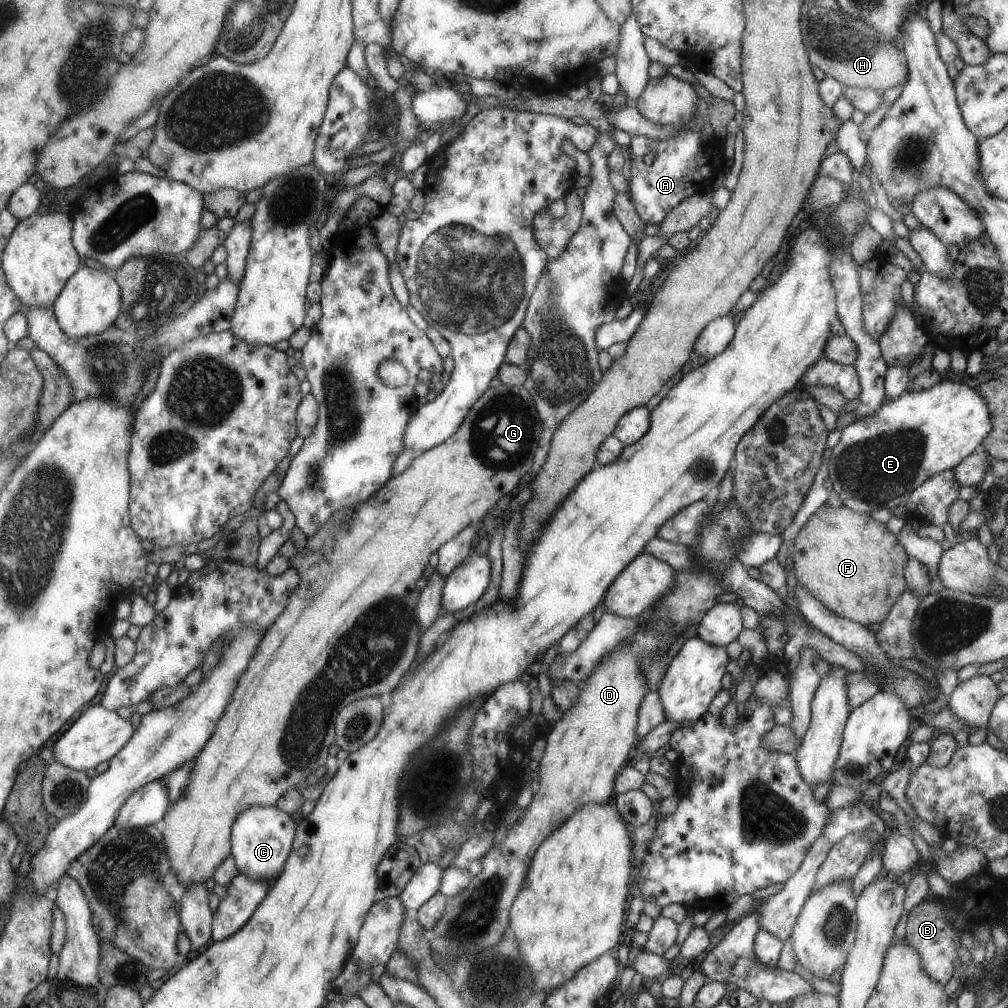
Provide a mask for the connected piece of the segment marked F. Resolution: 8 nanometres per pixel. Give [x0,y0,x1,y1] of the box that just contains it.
[789,506,906,626]

